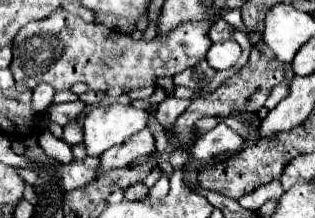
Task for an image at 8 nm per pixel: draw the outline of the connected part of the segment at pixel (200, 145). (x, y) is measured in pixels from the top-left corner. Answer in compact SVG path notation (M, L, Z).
M221 120L213 130L197 138L191 154L201 162L211 162L217 156L239 152L241 146L243 146L243 138Z

